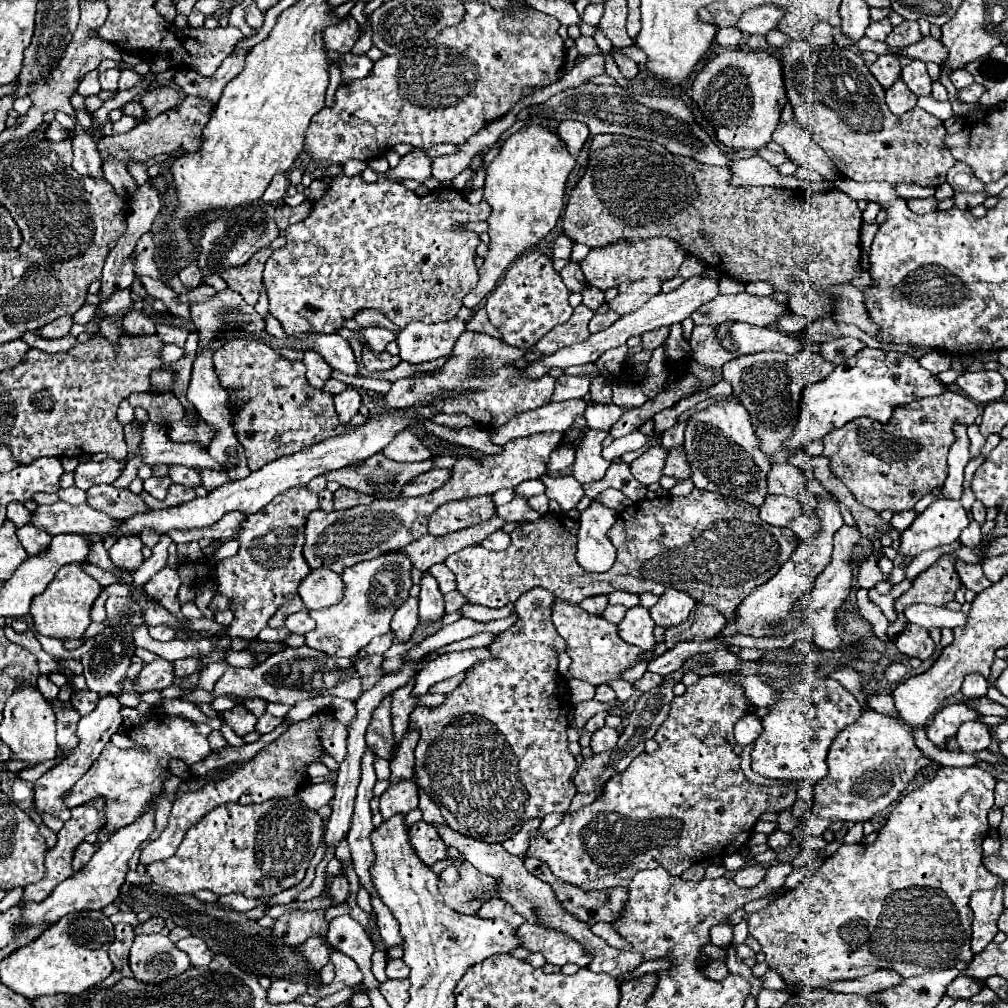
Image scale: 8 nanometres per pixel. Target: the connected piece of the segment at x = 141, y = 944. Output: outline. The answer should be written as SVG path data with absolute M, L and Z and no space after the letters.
M149 934L135 936L129 966L139 982L165 982L173 974L181 974L191 966L191 960L167 936Z

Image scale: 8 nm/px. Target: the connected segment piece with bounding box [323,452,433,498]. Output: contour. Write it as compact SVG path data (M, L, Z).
M379 452L367 458L359 470L333 470L325 472L323 478L339 482L341 486L347 486L363 494L371 494L375 498L397 498L401 492L401 484L431 468L431 460L395 462Z

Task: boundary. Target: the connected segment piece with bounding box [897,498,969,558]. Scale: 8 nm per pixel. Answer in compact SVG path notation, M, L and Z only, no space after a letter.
M939 498L933 504L927 506L925 512L917 514L915 522L901 534L901 546L899 546L899 554L907 556L907 558L915 558L921 552L933 550L933 548L941 548L947 544L953 544L955 540L959 540L959 534L963 528L969 526L969 518L965 508L961 506L959 500L947 500L947 498Z

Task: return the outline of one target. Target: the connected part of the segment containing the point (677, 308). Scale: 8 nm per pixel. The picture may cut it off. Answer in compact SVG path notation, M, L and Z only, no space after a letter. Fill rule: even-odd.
M693 276L689 280L685 280L679 288L675 288L673 292L665 294L665 292L659 292L655 294L649 302L645 302L641 308L637 308L635 312L629 312L625 316L621 316L615 324L611 324L607 330L601 330L597 334L591 334L589 340L585 342L577 342L569 348L563 348L561 352L557 354L551 354L551 356L545 356L541 360L535 360L535 362L529 362L527 370L525 370L525 376L527 378L535 378L535 376L543 376L547 374L549 368L557 366L557 368L569 368L569 366L575 366L575 364L587 364L587 362L595 362L605 350L609 348L617 348L621 344L627 342L627 338L631 336L641 336L649 330L657 330L661 326L671 326L675 322L683 322L685 318L689 318L701 304L713 300L713 296L717 296L719 290L717 290L717 280L713 278L703 278L703 276Z

